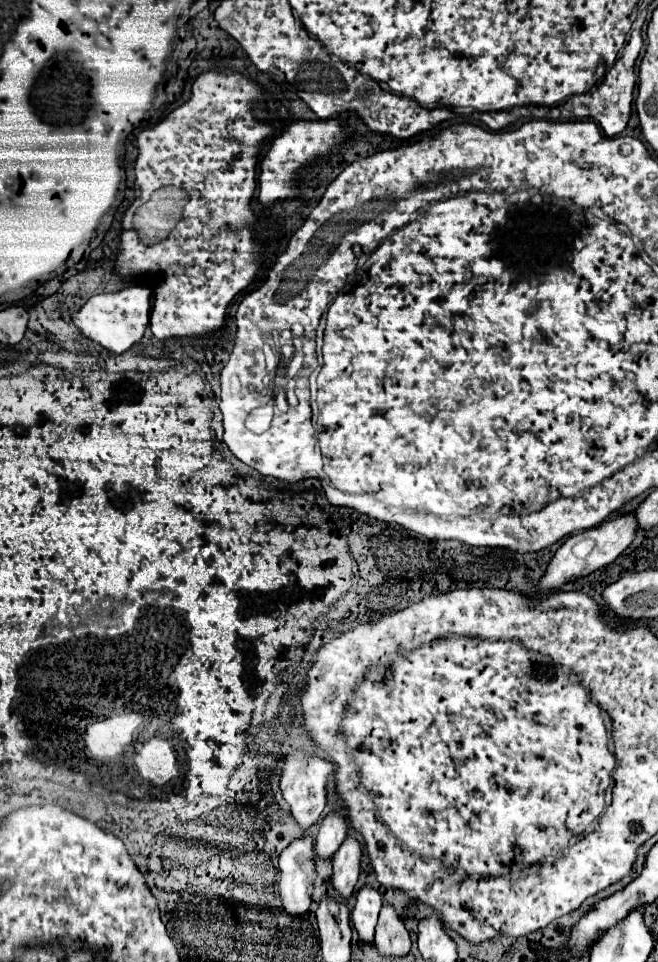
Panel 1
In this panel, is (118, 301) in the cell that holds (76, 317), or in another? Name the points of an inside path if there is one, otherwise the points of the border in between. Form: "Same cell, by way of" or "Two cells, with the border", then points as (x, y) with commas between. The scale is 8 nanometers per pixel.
Same cell, by way of (89, 310)

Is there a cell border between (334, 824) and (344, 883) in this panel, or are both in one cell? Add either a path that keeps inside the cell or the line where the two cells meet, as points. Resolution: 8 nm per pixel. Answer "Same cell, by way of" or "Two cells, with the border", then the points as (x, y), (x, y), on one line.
Two cells, with the border (332, 857), (333, 854), (339, 849), (339, 846), (341, 846), (342, 841), (348, 836)

